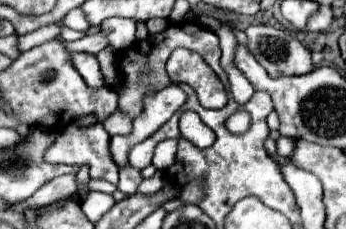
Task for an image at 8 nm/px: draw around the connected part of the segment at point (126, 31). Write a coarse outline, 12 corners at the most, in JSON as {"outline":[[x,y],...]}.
{"outline":[[124,17],[102,21],[102,31],[114,49],[134,43],[136,21]]}

